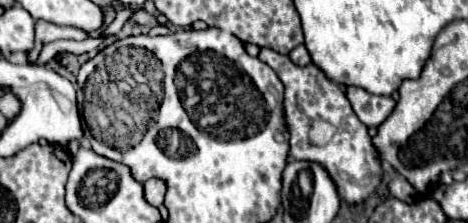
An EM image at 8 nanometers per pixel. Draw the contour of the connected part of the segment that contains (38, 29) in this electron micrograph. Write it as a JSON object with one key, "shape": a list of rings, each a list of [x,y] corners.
{"shape":[[[37,21],[35,23],[35,53],[39,53],[43,49],[43,45],[57,41],[57,39],[75,39],[75,41],[83,41],[87,39],[89,33],[77,27],[63,27],[63,25],[55,25],[49,21]]]}

